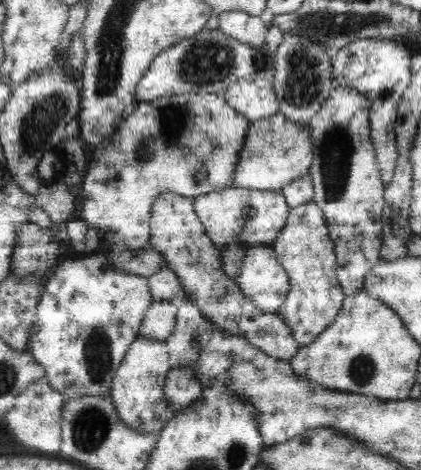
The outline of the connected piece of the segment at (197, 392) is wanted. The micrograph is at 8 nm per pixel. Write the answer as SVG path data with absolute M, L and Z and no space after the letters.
M180 364L171 369L166 378L165 390L171 413L193 406L193 403L201 398L202 390L203 385L189 364Z

